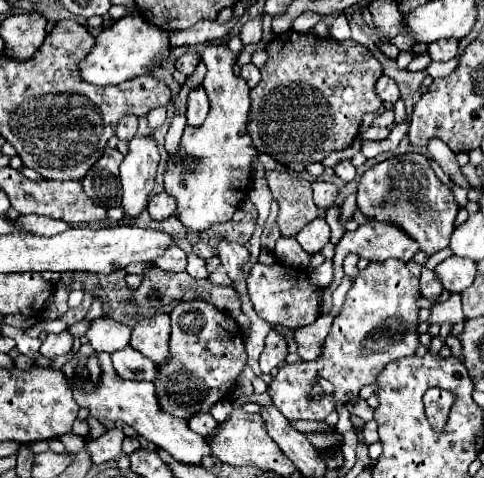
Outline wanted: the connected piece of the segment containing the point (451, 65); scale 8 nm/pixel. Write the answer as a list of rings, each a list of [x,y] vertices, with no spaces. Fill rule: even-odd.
[[[453,58],[448,62],[434,62],[428,66],[427,74],[432,78],[444,78],[450,75],[458,66],[459,59]]]

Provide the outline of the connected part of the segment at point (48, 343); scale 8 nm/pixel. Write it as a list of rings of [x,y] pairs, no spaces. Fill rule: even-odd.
[[[68,330],[60,332],[60,334],[48,334],[48,338],[40,346],[40,354],[46,358],[64,356],[72,350],[72,342],[74,342],[74,338],[70,336]]]

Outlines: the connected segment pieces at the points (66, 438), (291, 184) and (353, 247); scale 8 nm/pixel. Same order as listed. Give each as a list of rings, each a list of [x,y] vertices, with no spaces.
[[[74,432],[64,434],[60,440],[62,440],[62,444],[64,444],[66,450],[68,450],[70,454],[80,452],[80,450],[84,448],[84,444],[86,444],[86,438],[84,438],[84,436],[76,436]]]
[[[266,172],[268,186],[278,202],[276,224],[282,236],[296,236],[308,222],[318,218],[318,208],[312,200],[312,184],[290,172]]]
[[[368,220],[368,222],[362,224],[356,232],[346,232],[346,234],[342,236],[340,244],[335,247],[335,254],[332,259],[334,277],[331,284],[327,287],[331,292],[338,288],[344,277],[342,258],[344,258],[346,254],[350,254],[350,252],[352,252],[352,254],[358,254],[360,258],[364,258],[364,260],[368,260],[368,262],[384,262],[384,260],[388,260],[388,258],[398,258],[398,260],[402,260],[402,262],[408,262],[408,260],[412,260],[412,256],[418,252],[418,244],[416,244],[410,236],[406,236],[400,228],[396,228],[396,226],[392,226],[392,224],[386,224],[386,222],[376,222],[376,220]]]

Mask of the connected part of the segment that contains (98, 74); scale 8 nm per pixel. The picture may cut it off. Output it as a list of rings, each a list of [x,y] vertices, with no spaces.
[[[128,14],[98,34],[96,46],[80,64],[80,74],[86,82],[96,86],[120,84],[140,74],[148,74],[152,68],[156,68],[156,64],[166,62],[168,54],[170,54],[168,34],[156,28],[154,24],[148,24],[144,16]]]

